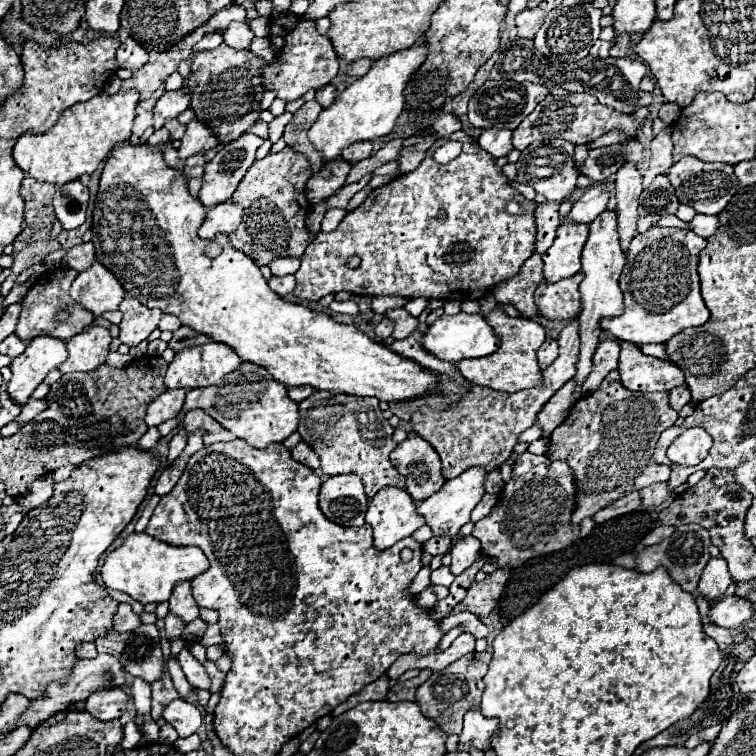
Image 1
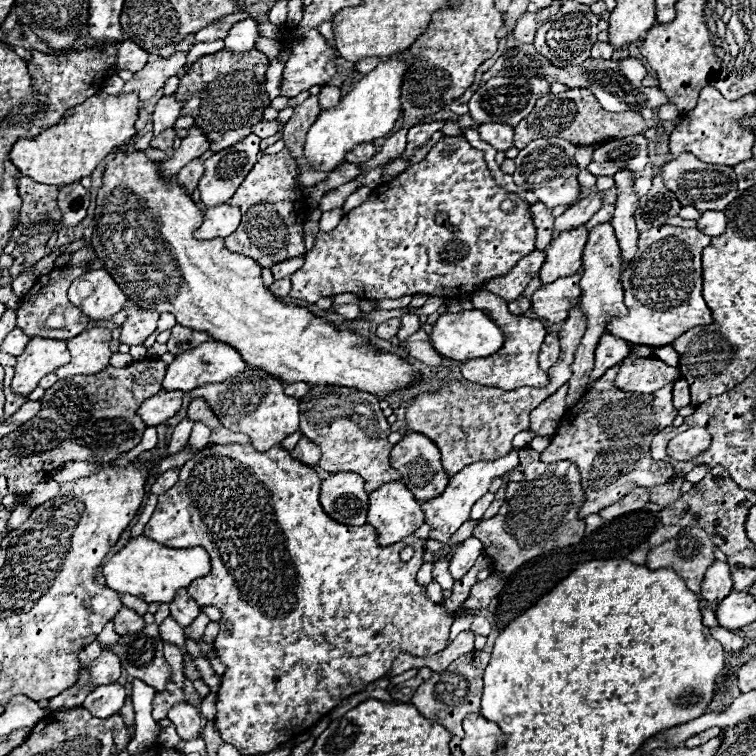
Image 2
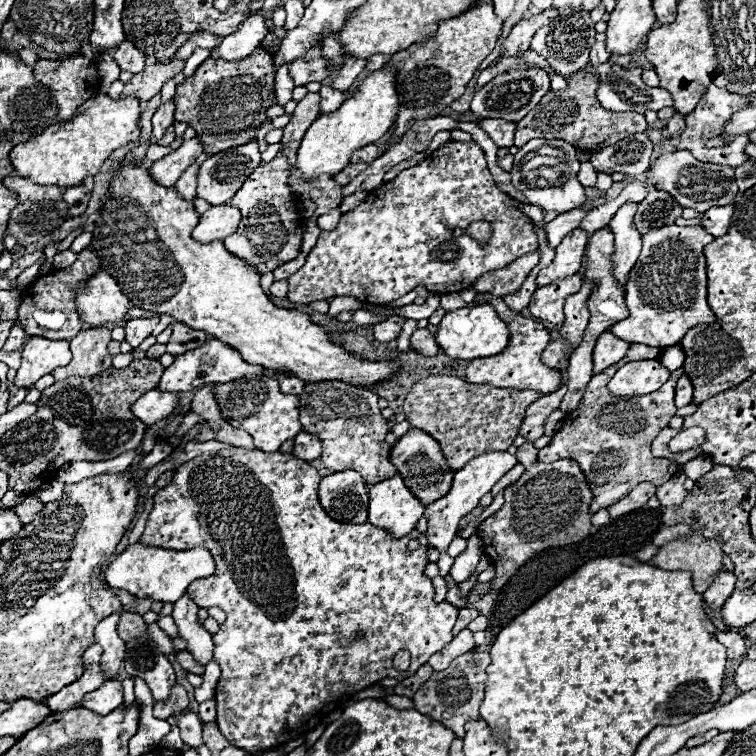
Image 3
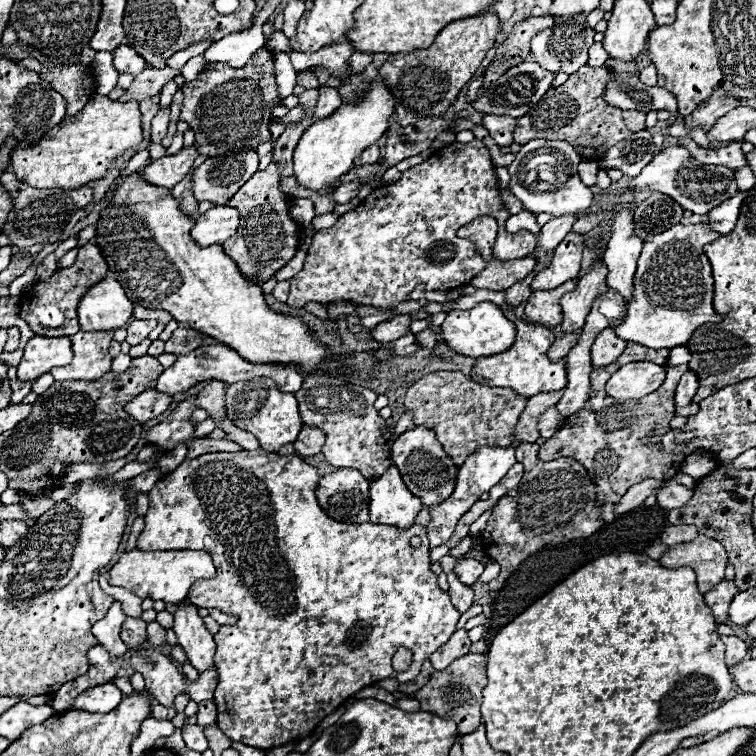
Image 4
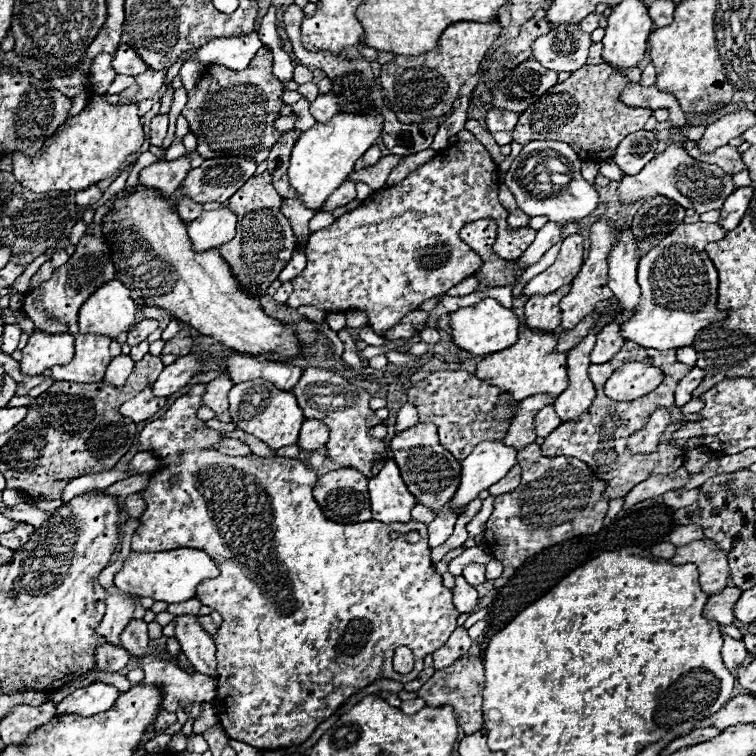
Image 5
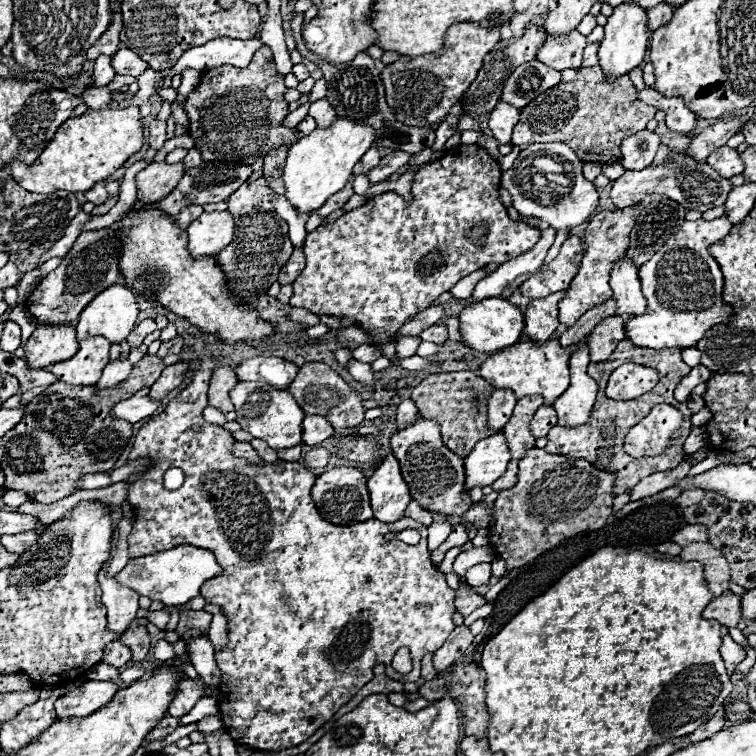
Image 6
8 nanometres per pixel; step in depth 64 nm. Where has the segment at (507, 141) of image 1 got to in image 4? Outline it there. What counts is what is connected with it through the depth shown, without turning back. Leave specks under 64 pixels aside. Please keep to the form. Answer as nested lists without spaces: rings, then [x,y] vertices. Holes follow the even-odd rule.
[[[486,114],[482,124],[490,132],[490,136],[496,140],[498,146],[510,146],[512,144],[512,132],[516,128],[516,118]]]

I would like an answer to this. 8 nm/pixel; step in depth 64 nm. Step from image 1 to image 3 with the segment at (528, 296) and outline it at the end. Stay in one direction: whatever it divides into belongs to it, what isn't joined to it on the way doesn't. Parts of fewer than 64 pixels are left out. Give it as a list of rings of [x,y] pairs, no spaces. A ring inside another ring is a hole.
[[[530,252],[522,258],[518,258],[516,262],[500,268],[500,270],[492,270],[488,274],[482,274],[472,288],[476,292],[490,292],[494,296],[506,296],[516,292],[522,282],[526,280],[526,276],[530,274],[530,270],[538,264],[538,252]]]

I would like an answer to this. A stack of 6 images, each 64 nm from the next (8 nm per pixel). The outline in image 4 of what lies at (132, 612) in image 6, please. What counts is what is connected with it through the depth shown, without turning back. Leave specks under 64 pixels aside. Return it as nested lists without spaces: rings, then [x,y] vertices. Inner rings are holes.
[[[114,600],[106,618],[96,622],[92,628],[92,634],[100,640],[100,644],[106,646],[110,650],[110,654],[116,654],[116,656],[120,656],[128,650],[126,644],[120,640],[120,630],[122,630],[124,620],[126,620],[126,614],[124,614],[120,602]]]

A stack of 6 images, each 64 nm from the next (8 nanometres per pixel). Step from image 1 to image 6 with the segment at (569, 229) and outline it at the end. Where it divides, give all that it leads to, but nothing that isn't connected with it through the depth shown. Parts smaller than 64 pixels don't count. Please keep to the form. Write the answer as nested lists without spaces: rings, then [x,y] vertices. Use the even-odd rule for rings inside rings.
[[[568,236],[560,248],[560,254],[534,276],[520,284],[520,292],[526,298],[544,298],[552,292],[568,290],[568,284],[578,274],[582,260],[582,242],[578,236]]]

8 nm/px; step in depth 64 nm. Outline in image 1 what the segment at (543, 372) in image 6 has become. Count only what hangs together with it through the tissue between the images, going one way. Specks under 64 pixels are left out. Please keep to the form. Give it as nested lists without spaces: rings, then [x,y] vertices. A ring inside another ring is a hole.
[[[486,294],[484,298],[480,298],[478,304],[480,304],[480,314],[484,314],[488,318],[490,326],[500,336],[500,348],[494,354],[484,356],[484,358],[462,360],[458,364],[458,370],[462,372],[462,376],[472,384],[480,384],[480,386],[486,386],[492,390],[502,390],[502,392],[518,392],[524,388],[542,386],[542,370],[538,368],[536,352],[542,346],[542,342],[546,340],[544,328],[534,320],[510,318],[508,314],[504,314],[502,304],[496,302],[496,298],[492,294]]]

